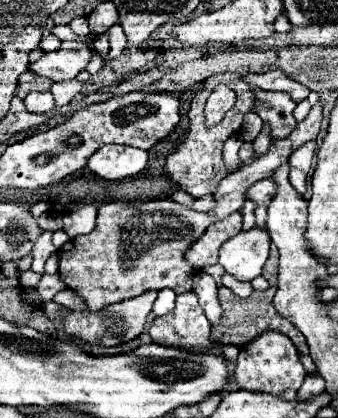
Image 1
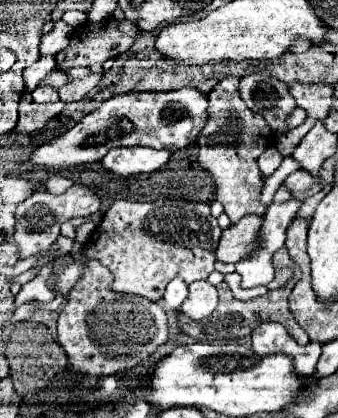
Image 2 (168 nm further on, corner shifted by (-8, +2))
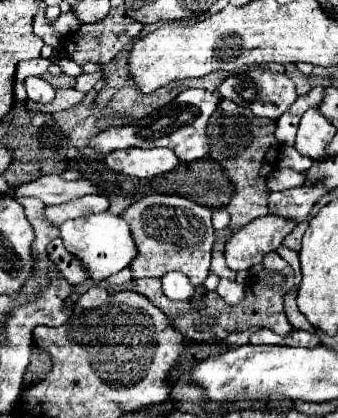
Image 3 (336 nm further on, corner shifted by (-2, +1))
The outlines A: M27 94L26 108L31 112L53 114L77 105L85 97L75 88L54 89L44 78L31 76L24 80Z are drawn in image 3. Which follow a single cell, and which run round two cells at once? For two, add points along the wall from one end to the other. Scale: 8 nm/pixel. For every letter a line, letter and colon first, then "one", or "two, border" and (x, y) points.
A: two, border (55, 89), (53, 99), (49, 102), (27, 100)

